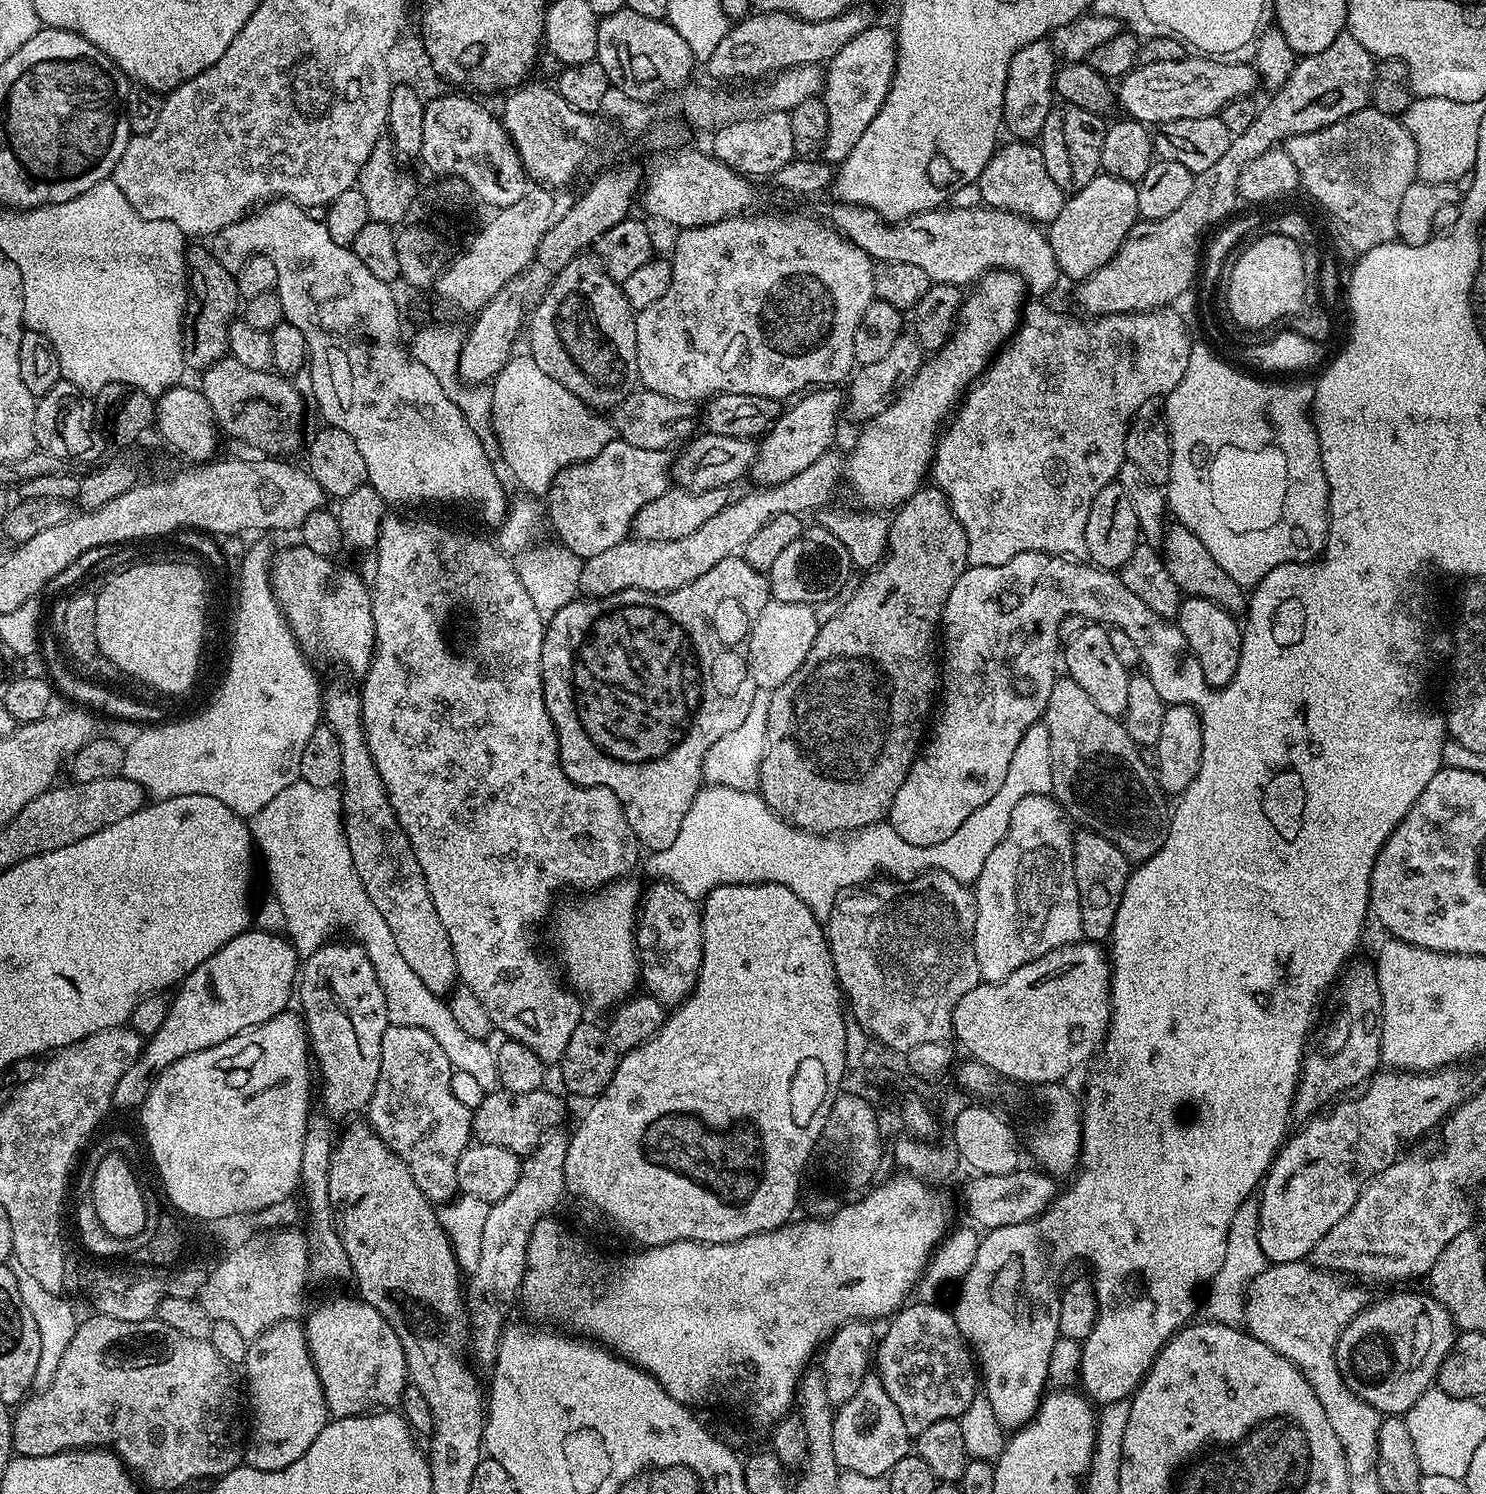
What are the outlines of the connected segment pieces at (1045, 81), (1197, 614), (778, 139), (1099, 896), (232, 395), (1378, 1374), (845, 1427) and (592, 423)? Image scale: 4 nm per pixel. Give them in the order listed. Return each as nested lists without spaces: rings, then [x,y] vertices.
[[[1047,39],[1030,42],[1014,58],[1008,67],[1006,82],[1004,83],[1004,118],[1002,121],[1009,137],[1020,142],[1032,142],[1037,139],[1046,122],[1046,114],[1054,106],[1054,81],[1058,67],[1058,56],[1048,45]]]
[[[1189,596],[1180,601],[1174,623],[1182,630],[1187,651],[1196,655],[1196,664],[1204,675],[1203,683],[1209,688],[1225,688],[1238,670],[1244,634],[1241,625],[1236,625],[1236,620],[1233,613],[1206,598]]]
[[[764,112],[756,115],[760,116],[749,115],[734,124],[727,124],[725,128],[715,129],[713,136],[716,137],[712,140],[710,152],[723,164],[749,178],[757,178],[756,176],[771,178],[796,156],[794,134],[790,130],[788,113]]]
[[[1080,830],[1073,835],[1072,853],[1074,854],[1074,878],[1078,886],[1078,902],[1082,914],[1083,939],[1088,942],[1104,942],[1111,937],[1114,918],[1118,918],[1118,902],[1122,902],[1122,890],[1126,890],[1126,882],[1130,875],[1130,862],[1118,850],[1110,838],[1102,838],[1102,834]]]
[[[231,354],[223,356],[218,362],[214,362],[209,368],[203,369],[204,376],[198,381],[201,394],[210,402],[212,417],[215,418],[221,433],[233,436],[252,448],[257,448],[257,453],[267,454],[272,458],[280,458],[284,452],[301,451],[305,443],[304,436],[304,404],[305,397],[301,396],[291,379],[285,378],[275,371],[263,372],[262,370],[246,370],[242,362],[238,362]]]
[[[1396,1292],[1393,1296],[1382,1297],[1377,1304],[1376,1301],[1369,1303],[1338,1338],[1336,1361],[1346,1386],[1382,1414],[1404,1416],[1412,1409],[1414,1402],[1418,1402],[1418,1398],[1436,1384],[1438,1370],[1450,1354],[1458,1335],[1452,1315],[1431,1294],[1421,1292]]]
[[[870,1374],[862,1378],[854,1398],[839,1405],[834,1422],[834,1458],[836,1465],[845,1472],[854,1470],[858,1474],[887,1476],[894,1462],[902,1462],[910,1454],[910,1437],[898,1406],[886,1394],[879,1376]]]
[[[530,354],[513,355],[506,366],[491,381],[492,417],[494,418],[494,434],[500,447],[499,459],[504,460],[506,467],[512,471],[512,476],[525,488],[527,495],[532,498],[547,497],[554,478],[563,468],[578,464],[581,460],[589,460],[602,451],[614,439],[614,429],[607,419],[604,420],[599,411],[583,404],[562,382],[554,382],[550,374],[545,374],[534,362]]]

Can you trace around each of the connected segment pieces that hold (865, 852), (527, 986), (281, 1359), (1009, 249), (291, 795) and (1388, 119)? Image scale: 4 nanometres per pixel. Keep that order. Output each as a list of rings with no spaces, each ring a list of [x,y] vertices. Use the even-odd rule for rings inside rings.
[[[1037,722],[1026,730],[1026,734],[1022,734],[1022,742],[1018,742],[1014,758],[1010,758],[1010,770],[1006,770],[1006,779],[1002,781],[1002,787],[994,793],[994,798],[990,798],[986,806],[978,806],[978,810],[974,810],[974,814],[970,814],[970,818],[966,818],[966,822],[962,822],[962,826],[958,826],[958,830],[954,830],[950,838],[929,848],[910,846],[910,842],[894,834],[892,825],[887,822],[855,829],[843,838],[836,834],[809,832],[782,819],[755,791],[743,792],[730,786],[708,784],[701,787],[690,810],[686,810],[686,818],[682,818],[682,826],[678,826],[674,843],[666,846],[666,850],[651,853],[650,859],[653,870],[660,875],[657,877],[661,881],[678,886],[678,890],[682,890],[682,894],[686,894],[686,898],[691,900],[703,901],[704,897],[723,884],[781,884],[786,886],[786,890],[794,890],[794,894],[798,894],[798,898],[802,898],[802,902],[810,906],[816,919],[824,922],[827,921],[837,898],[845,890],[867,885],[871,881],[868,879],[876,871],[885,872],[888,875],[885,877],[907,882],[929,869],[939,870],[950,874],[963,884],[971,885],[978,878],[978,874],[982,874],[982,866],[986,858],[990,858],[990,850],[994,850],[994,846],[998,846],[998,842],[1006,834],[1010,826],[1010,814],[1014,814],[1018,802],[1022,802],[1022,798],[1027,796],[1051,793],[1051,790],[1050,730],[1046,730],[1043,722]]]
[[[385,515],[382,526],[380,527],[380,537],[374,549],[376,555],[376,581],[371,581],[370,591],[372,594],[372,613],[374,614],[374,630],[376,631],[376,653],[372,655],[372,665],[368,667],[368,672],[362,678],[364,685],[359,685],[360,705],[362,706],[362,722],[364,723],[364,733],[366,734],[366,742],[370,746],[370,754],[374,758],[374,766],[378,770],[378,774],[384,783],[384,789],[388,795],[390,806],[394,810],[394,814],[398,818],[398,822],[402,826],[402,830],[406,834],[406,838],[410,838],[410,846],[414,850],[414,854],[418,858],[418,866],[422,866],[422,874],[426,874],[426,886],[430,890],[430,898],[434,898],[434,910],[438,910],[438,918],[442,922],[442,926],[446,929],[446,934],[450,938],[450,946],[454,950],[454,958],[456,959],[456,974],[459,983],[463,987],[474,990],[474,995],[478,998],[478,1002],[482,1002],[482,1006],[486,1009],[486,1014],[490,1014],[492,1019],[492,1027],[497,1033],[503,1034],[507,1039],[522,1042],[522,1046],[530,1046],[530,1050],[534,1050],[534,1054],[538,1054],[538,1058],[542,1058],[542,1062],[546,1066],[559,1065],[562,1054],[566,1054],[566,1045],[570,1043],[570,1034],[574,1034],[574,1030],[582,1022],[580,1016],[580,1004],[582,1000],[579,995],[562,979],[562,972],[555,963],[552,964],[536,949],[536,944],[532,941],[532,931],[543,922],[553,911],[552,899],[556,896],[559,888],[588,888],[584,890],[599,890],[606,884],[613,883],[617,880],[625,879],[629,875],[628,872],[640,860],[640,852],[642,853],[642,845],[637,840],[634,830],[630,826],[630,822],[626,822],[626,814],[620,805],[620,799],[614,793],[605,788],[579,788],[577,784],[570,778],[566,778],[566,774],[560,765],[560,747],[558,746],[558,738],[554,730],[554,722],[550,718],[550,714],[546,710],[546,702],[544,701],[544,683],[542,682],[542,642],[544,641],[544,629],[546,627],[545,617],[541,616],[538,606],[534,606],[534,601],[526,592],[525,586],[520,581],[517,572],[517,565],[511,560],[508,561],[503,556],[505,553],[501,551],[495,543],[491,544],[488,540],[483,540],[480,536],[471,536],[468,532],[455,532],[452,528],[443,528],[440,524],[435,524],[432,520],[407,520],[404,516]]]
[[[293,1319],[276,1323],[267,1332],[253,1337],[248,1344],[243,1365],[250,1394],[250,1425],[243,1463],[252,1469],[282,1470],[290,1466],[310,1448],[310,1442],[314,1442],[330,1419],[323,1388],[308,1350],[305,1329],[296,1323]]]
[[[836,202],[826,220],[844,239],[861,248],[873,261],[881,264],[907,262],[909,266],[918,266],[928,275],[929,281],[937,284],[972,286],[987,272],[1003,270],[1017,272],[1024,280],[1027,291],[1040,298],[1062,276],[1047,235],[1025,216],[1002,212],[998,208],[949,207],[889,222],[868,208]]]
[[[298,779],[282,794],[270,798],[258,814],[250,817],[250,831],[255,851],[264,859],[264,868],[268,871],[268,880],[272,883],[271,895],[282,906],[285,914],[284,932],[296,949],[297,957],[306,958],[314,954],[324,944],[333,939],[332,936],[339,928],[345,928],[351,939],[360,944],[374,966],[374,974],[378,974],[378,982],[382,986],[382,994],[386,994],[386,1010],[389,1024],[398,1026],[418,1026],[442,1046],[446,1058],[450,1058],[455,1070],[467,1070],[470,1075],[482,1085],[485,1094],[497,1091],[500,1079],[496,1065],[496,1053],[488,1040],[470,1038],[458,1022],[454,1022],[454,1014],[450,1014],[447,1003],[441,997],[435,996],[426,985],[410,970],[410,966],[402,958],[398,946],[394,942],[394,934],[390,934],[390,926],[386,926],[386,918],[378,914],[374,902],[366,894],[358,874],[354,870],[354,858],[350,858],[350,846],[344,833],[344,807],[340,801],[341,789],[310,786],[310,782]]]
[[[1367,106],[1324,129],[1290,137],[1286,149],[1299,164],[1308,188],[1343,220],[1359,251],[1397,239],[1402,194],[1418,179],[1416,143],[1397,117]]]

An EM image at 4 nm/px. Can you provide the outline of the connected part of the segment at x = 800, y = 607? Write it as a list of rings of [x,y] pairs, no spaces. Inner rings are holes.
[[[770,598],[752,619],[752,629],[746,641],[746,655],[748,674],[757,689],[771,690],[782,686],[782,682],[786,682],[786,678],[790,678],[790,674],[794,674],[794,670],[806,662],[806,654],[810,654],[810,646],[814,646],[814,638],[822,623],[821,617],[816,617],[816,612],[817,609],[810,604]]]

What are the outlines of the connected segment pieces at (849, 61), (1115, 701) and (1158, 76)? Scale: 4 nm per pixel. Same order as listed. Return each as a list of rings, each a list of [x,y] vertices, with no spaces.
[[[873,26],[862,30],[834,58],[828,61],[824,72],[822,99],[826,106],[828,125],[826,142],[822,149],[822,159],[827,164],[838,166],[854,150],[858,138],[866,131],[866,126],[874,122],[874,114],[886,102],[886,94],[896,76],[896,34],[891,27]]]
[[[1091,622],[1085,623],[1084,628],[1075,634],[1074,638],[1070,638],[1062,649],[1064,649],[1063,671],[1067,676],[1078,682],[1082,690],[1086,690],[1086,695],[1094,702],[1094,706],[1098,706],[1098,710],[1102,710],[1102,714],[1123,717],[1130,686],[1130,669],[1122,666],[1122,662],[1118,662],[1118,657],[1114,655],[1108,628]]]
[[[1185,58],[1178,62],[1141,64],[1119,81],[1118,104],[1133,120],[1159,126],[1178,118],[1202,118],[1219,114],[1231,100],[1248,98],[1258,88],[1258,77],[1251,63],[1227,64],[1217,58]]]

